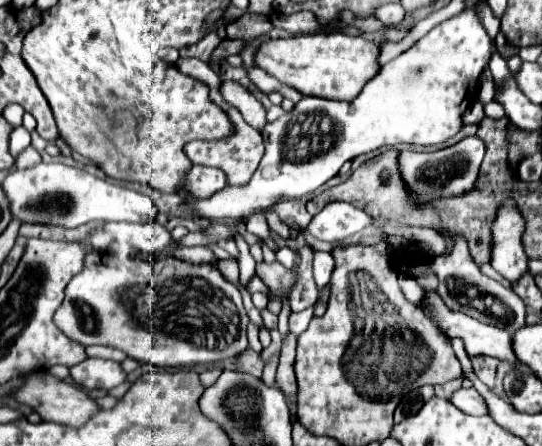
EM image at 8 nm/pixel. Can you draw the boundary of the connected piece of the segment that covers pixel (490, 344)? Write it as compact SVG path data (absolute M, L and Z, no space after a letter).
M431 289L425 291L425 303L421 303L421 311L423 311L449 339L459 337L459 339L463 341L465 351L467 351L469 355L479 355L479 353L483 353L483 355L491 355L491 357L497 357L497 359L503 359L503 361L509 361L509 363L515 363L515 361L517 361L517 359L515 359L515 353L513 353L513 345L511 345L509 333L507 333L505 329L499 329L499 327L493 327L493 325L485 325L485 323L481 323L481 321L477 321L477 319L473 319L473 317L469 317L469 315L465 315L465 313L461 313L461 311L449 309L449 307L441 301L441 297L439 297L435 291L431 291Z

